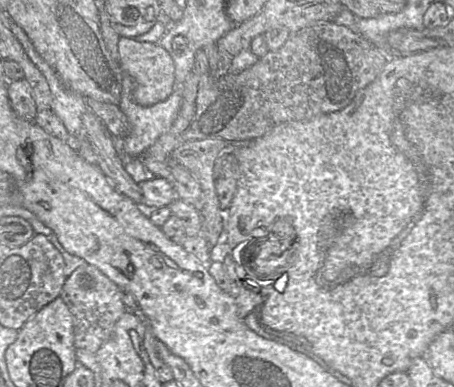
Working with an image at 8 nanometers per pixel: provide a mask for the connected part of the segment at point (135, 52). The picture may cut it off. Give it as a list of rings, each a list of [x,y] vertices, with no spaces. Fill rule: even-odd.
[[[120,37],[119,63],[124,74],[136,81],[134,100],[137,104],[149,107],[166,100],[174,90],[175,64],[170,54],[160,45],[138,42],[135,39]]]

